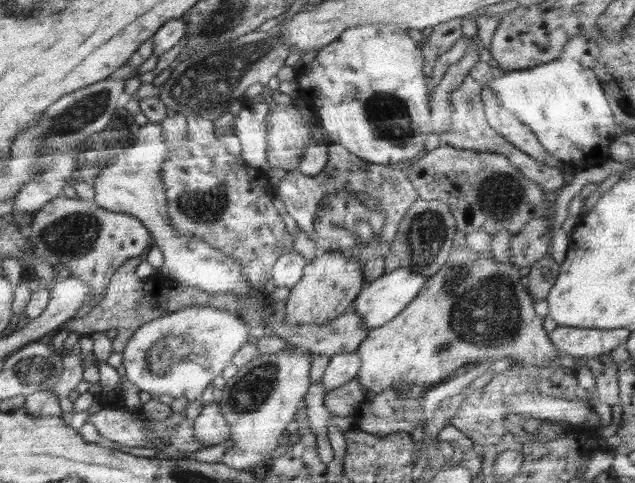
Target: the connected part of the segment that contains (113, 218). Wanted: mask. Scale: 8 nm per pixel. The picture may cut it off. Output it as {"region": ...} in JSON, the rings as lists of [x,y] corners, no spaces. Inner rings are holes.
{"region":[[[65,195],[54,198],[38,210],[26,232],[27,240],[33,246],[32,259],[49,262],[56,269],[67,266],[72,270],[71,276],[93,288],[91,298],[75,314],[82,318],[107,292],[107,284],[115,270],[129,257],[144,257],[153,245],[151,233],[135,216],[106,210],[94,200],[67,198]]]}

